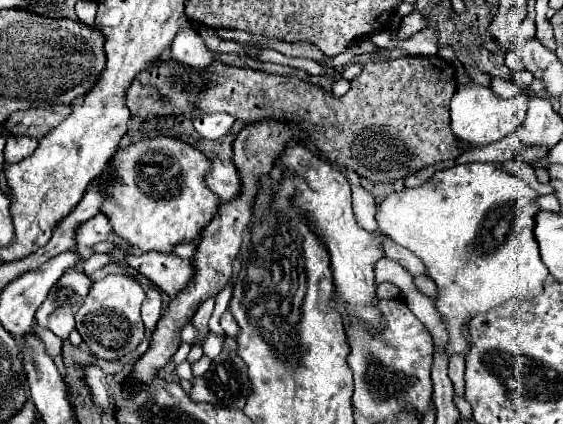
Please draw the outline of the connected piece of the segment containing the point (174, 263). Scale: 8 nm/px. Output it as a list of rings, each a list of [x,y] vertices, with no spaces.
[[[145,252],[127,256],[127,264],[155,282],[165,294],[177,296],[195,276],[195,268],[191,260],[183,260],[175,254],[161,252]]]

